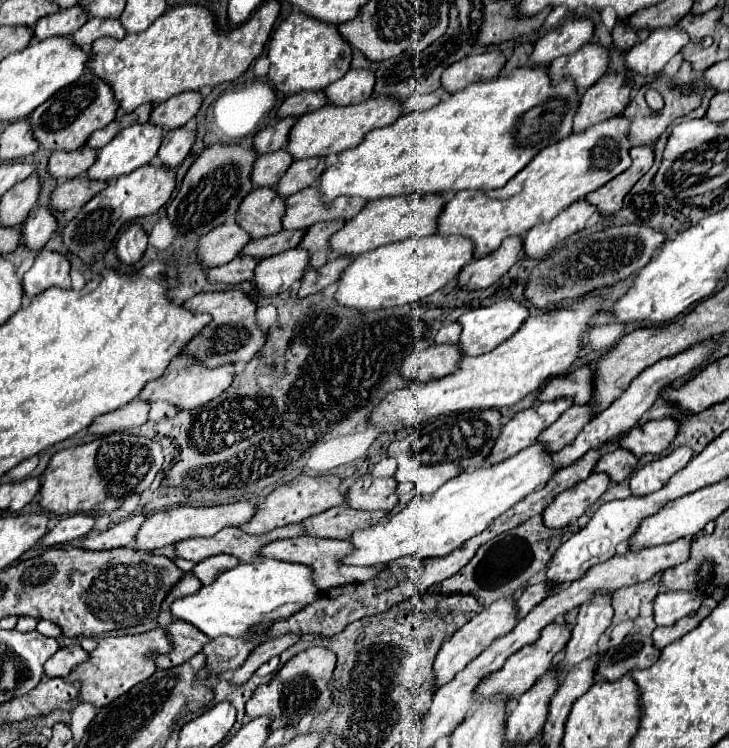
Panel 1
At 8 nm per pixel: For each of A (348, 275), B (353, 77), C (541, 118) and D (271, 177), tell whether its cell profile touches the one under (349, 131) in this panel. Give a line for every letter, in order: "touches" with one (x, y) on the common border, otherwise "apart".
A: apart
B: touches (349, 104)
C: touches (368, 132)
D: touches (290, 153)

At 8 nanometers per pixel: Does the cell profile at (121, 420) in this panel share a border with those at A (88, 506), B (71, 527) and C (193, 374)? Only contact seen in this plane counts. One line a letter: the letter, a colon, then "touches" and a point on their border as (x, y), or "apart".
A: touches (113, 431)
B: apart
C: touches (144, 400)

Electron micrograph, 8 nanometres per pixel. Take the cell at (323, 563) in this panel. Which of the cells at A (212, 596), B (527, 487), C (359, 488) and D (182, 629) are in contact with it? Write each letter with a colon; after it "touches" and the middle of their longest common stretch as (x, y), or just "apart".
A: touches (300, 564)
B: touches (351, 552)
C: apart
D: apart

